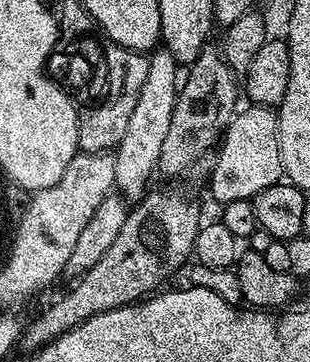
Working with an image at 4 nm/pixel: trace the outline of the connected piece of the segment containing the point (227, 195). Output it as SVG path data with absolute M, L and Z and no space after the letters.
M255 104L249 105L247 108L249 110L241 109L233 117L232 123L224 131L223 139L218 146L218 153L215 155L217 158L216 167L212 170L212 194L217 198L217 203L220 204L243 198L251 200L258 192L262 192L281 181L284 173L282 156L280 155L280 120L277 111Z

